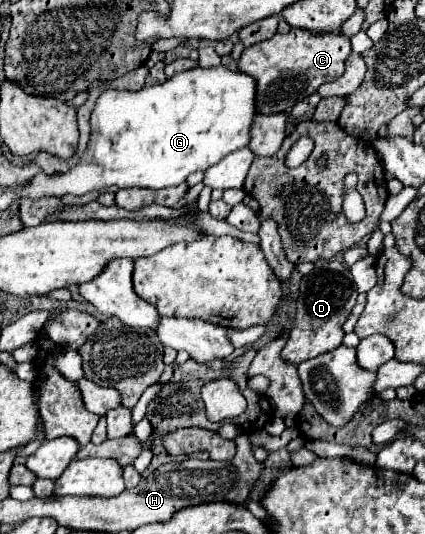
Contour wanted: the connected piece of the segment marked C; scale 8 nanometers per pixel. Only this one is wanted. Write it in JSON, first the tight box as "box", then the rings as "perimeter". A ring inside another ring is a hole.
{"box":[237,29,351,115],"perimeter":[[[291,29],[285,35],[277,33],[269,41],[261,41],[261,43],[255,43],[255,45],[247,47],[243,51],[241,59],[237,61],[237,69],[241,73],[251,75],[255,79],[255,83],[257,83],[257,113],[261,113],[261,115],[289,113],[295,103],[299,103],[305,97],[309,97],[311,93],[315,93],[319,89],[319,85],[335,81],[345,71],[345,59],[349,55],[351,55],[351,43],[341,33],[319,33],[319,35],[313,35],[313,33]]]}

